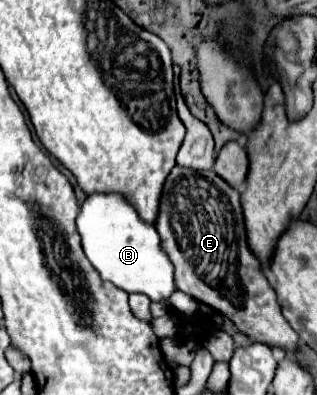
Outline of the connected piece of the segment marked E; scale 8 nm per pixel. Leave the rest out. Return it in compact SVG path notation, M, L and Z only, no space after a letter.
M176 164L164 180L156 230L174 264L178 290L218 310L222 316L230 318L240 332L256 342L286 352L296 350L298 334L282 316L276 292L268 284L260 260L248 246L238 190L228 186L214 172L196 172Z

